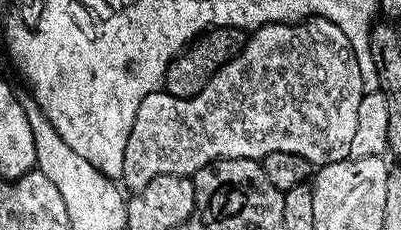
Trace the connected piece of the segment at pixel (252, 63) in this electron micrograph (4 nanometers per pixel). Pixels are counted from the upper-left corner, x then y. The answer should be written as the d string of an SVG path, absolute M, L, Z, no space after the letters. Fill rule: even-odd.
M313 17L293 24L274 23L272 25L261 25L258 29L251 30L246 44L240 48L238 55L230 59L217 73L198 91L193 97L175 97L166 92L151 93L142 99L142 103L136 112L134 127L130 127L130 135L126 139L126 155L122 159L122 175L119 180L123 188L128 191L135 191L146 187L150 179L158 179L158 175L182 175L183 177L196 173L202 167L206 167L211 161L218 161L221 157L251 157L263 159L274 151L290 151L290 155L302 155L313 165L319 167L346 161L349 158L350 143L353 142L354 131L357 130L358 105L365 95L364 80L362 71L358 67L358 59L354 55L354 47L350 47L350 39L332 21L324 17Z

